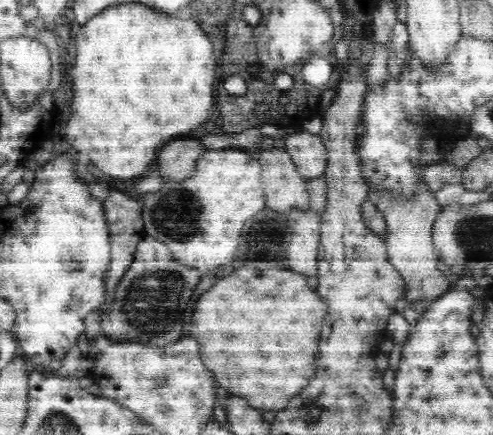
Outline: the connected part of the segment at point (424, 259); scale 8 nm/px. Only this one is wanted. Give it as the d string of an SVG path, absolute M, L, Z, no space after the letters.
M366 181L366 184L368 200L377 206L386 219L386 237L383 238L383 244L386 246L388 261L402 275L405 300L408 304L416 304L411 302L422 300L425 309L428 309L434 300L452 290L452 284L442 274L442 270L436 270L437 257L434 256L432 244L431 224L442 205L436 204L435 195L428 188L424 188L420 194L414 192L408 198L396 198L396 194L384 190L381 183Z

